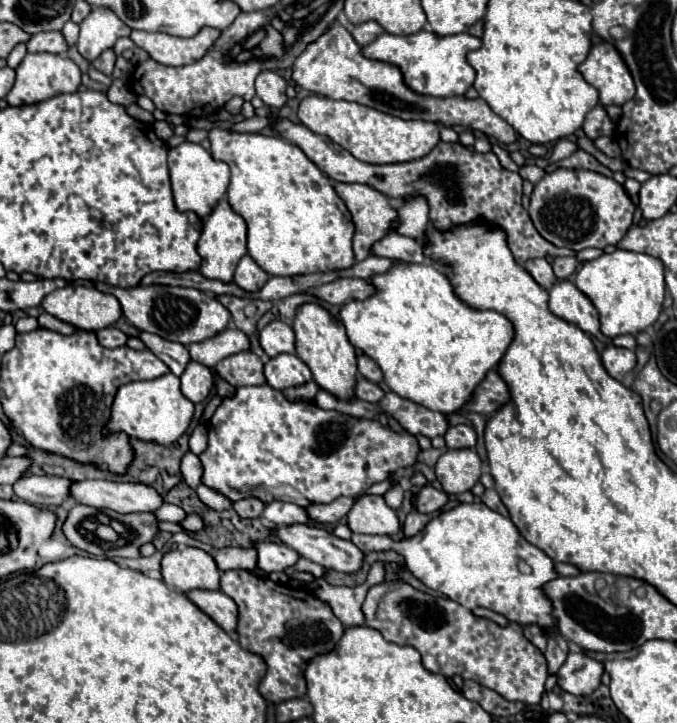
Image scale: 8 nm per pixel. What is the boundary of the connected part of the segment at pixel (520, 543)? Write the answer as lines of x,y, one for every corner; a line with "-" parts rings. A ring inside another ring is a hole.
482,502
458,504
452,510
440,512
408,540
372,534
352,534
350,540
362,552
394,550
402,554
418,580
466,608
490,608
522,626
556,626
556,620
550,614
550,600
546,600
542,592
542,584
556,576
554,562
540,548
530,544
510,518
490,510
-
518,560
526,560
532,572
520,574

